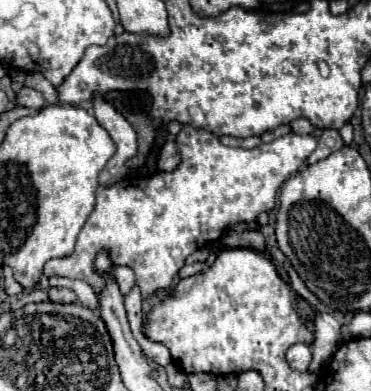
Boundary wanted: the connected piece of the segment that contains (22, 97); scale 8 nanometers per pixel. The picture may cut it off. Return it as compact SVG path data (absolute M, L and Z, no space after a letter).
M22 88L18 94L16 94L16 104L24 106L24 108L34 108L34 110L40 110L44 106L44 98L40 92L32 90L32 88Z

